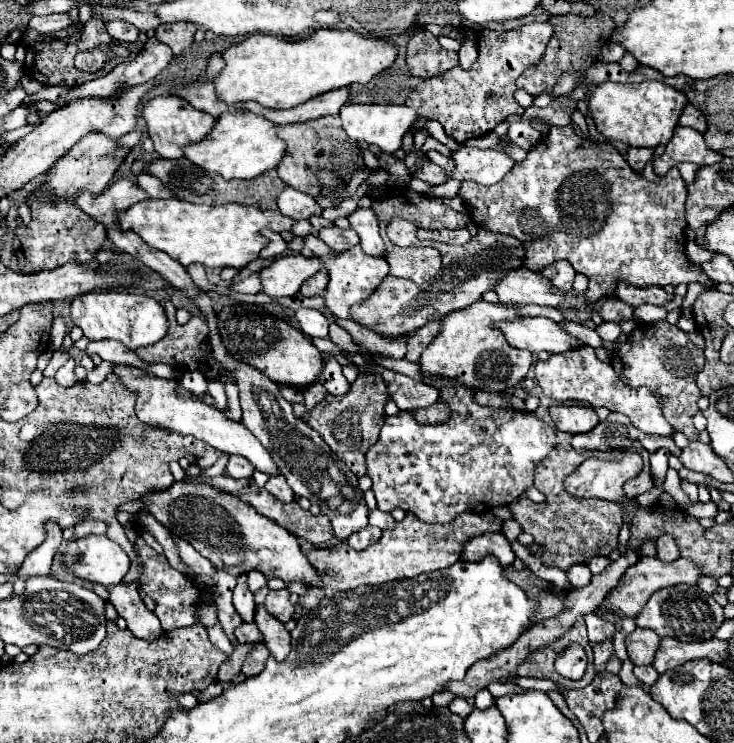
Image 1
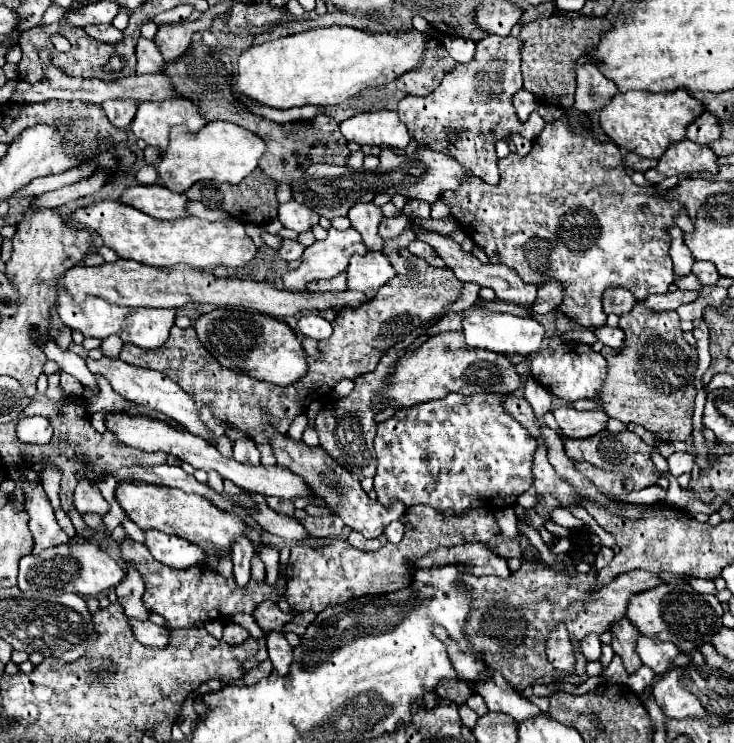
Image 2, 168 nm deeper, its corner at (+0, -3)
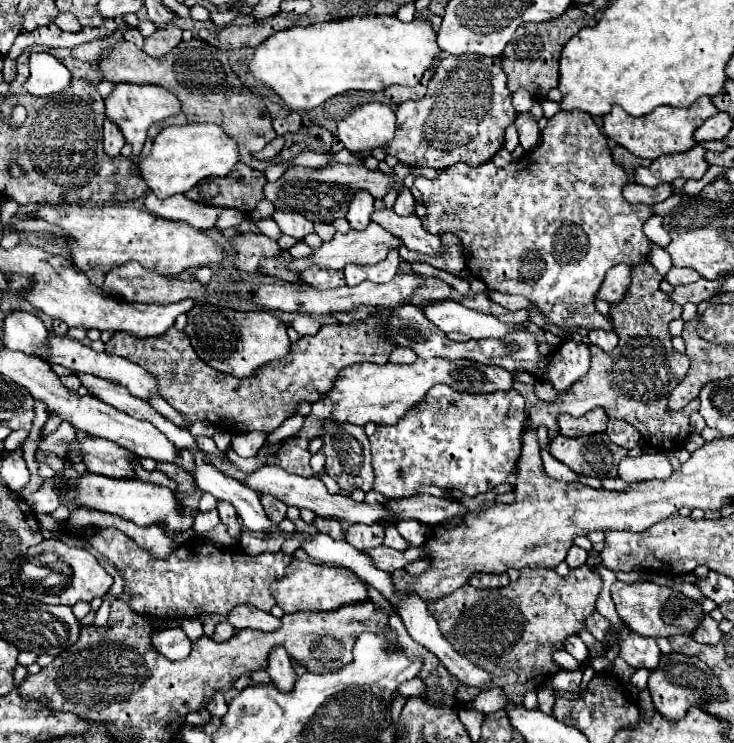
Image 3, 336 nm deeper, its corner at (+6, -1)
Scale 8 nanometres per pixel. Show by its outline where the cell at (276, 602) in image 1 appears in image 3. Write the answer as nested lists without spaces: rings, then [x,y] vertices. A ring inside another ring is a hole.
[[[238,605],[236,609],[232,609],[232,613],[228,615],[228,623],[234,629],[260,629],[260,631],[276,631],[282,625],[282,619],[274,617],[272,613],[260,611],[252,605]]]

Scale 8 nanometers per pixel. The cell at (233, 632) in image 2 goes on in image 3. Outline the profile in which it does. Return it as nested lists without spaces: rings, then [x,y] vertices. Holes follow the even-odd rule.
[[[218,623],[212,639],[214,639],[214,641],[226,641],[226,639],[230,639],[234,633],[236,633],[236,629],[234,629],[232,625],[228,625],[228,623]]]

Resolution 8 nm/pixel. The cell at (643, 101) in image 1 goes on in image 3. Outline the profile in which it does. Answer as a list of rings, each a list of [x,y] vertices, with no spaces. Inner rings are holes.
[[[698,97],[690,107],[656,107],[652,113],[642,117],[628,115],[622,107],[614,105],[608,115],[604,115],[604,133],[618,145],[632,151],[636,157],[654,161],[660,155],[666,153],[682,153],[690,147],[694,147],[694,131],[712,115],[716,115],[718,109],[712,105],[710,97]]]

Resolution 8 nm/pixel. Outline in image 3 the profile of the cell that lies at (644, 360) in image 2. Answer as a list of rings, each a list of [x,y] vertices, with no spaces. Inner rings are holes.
[[[644,265],[644,269],[632,269],[632,283],[628,293],[620,305],[610,307],[610,319],[620,343],[612,353],[605,353],[596,345],[588,344],[591,353],[590,371],[584,381],[578,381],[568,393],[560,393],[554,403],[536,403],[530,407],[528,419],[532,427],[546,425],[550,437],[558,435],[556,417],[558,413],[584,415],[594,407],[602,407],[608,417],[624,419],[634,425],[646,443],[654,445],[656,451],[672,451],[680,449],[690,433],[688,419],[690,413],[697,412],[700,400],[694,399],[686,407],[670,412],[668,399],[672,389],[686,377],[690,359],[686,353],[678,353],[670,343],[668,323],[680,317],[682,307],[672,305],[664,291],[660,291],[662,277],[652,269],[652,265]]]

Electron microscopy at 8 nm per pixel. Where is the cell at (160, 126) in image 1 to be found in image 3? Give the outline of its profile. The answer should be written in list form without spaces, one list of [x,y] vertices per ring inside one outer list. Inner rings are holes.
[[[120,83],[112,91],[112,95],[106,99],[106,117],[110,121],[116,121],[116,125],[120,125],[120,131],[126,137],[126,141],[132,145],[134,155],[138,155],[142,151],[142,147],[146,143],[146,131],[150,129],[150,125],[160,123],[178,113],[182,113],[182,105],[180,105],[178,97],[168,93],[166,89],[160,89],[158,85]]]

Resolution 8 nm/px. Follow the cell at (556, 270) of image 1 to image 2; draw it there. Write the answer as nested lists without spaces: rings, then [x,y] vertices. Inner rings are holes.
[[[544,281],[538,287],[538,297],[534,301],[534,305],[528,307],[530,315],[544,315],[544,313],[552,313],[558,309],[558,305],[562,303],[562,285],[558,281]]]

